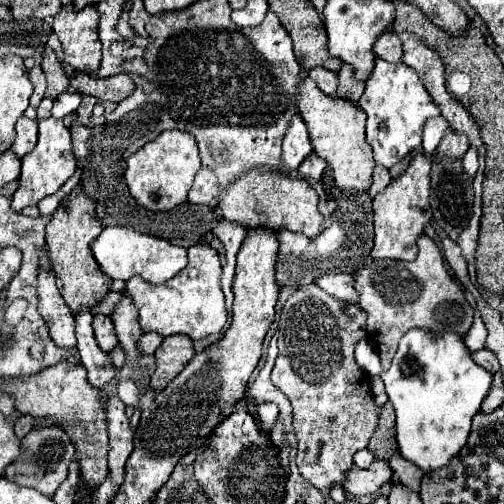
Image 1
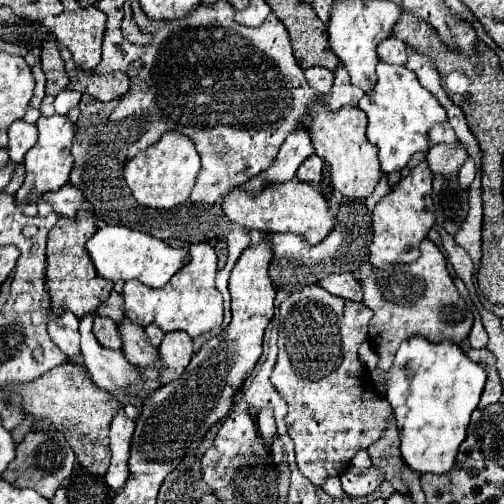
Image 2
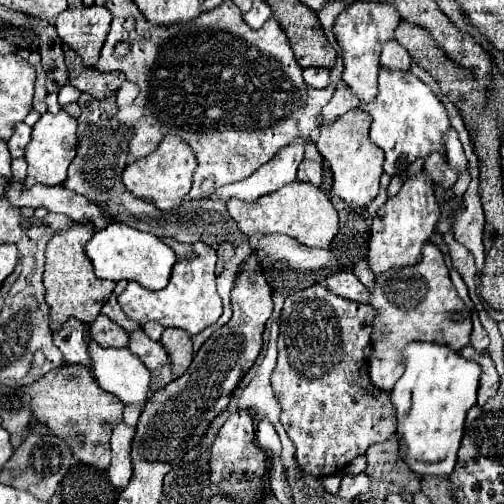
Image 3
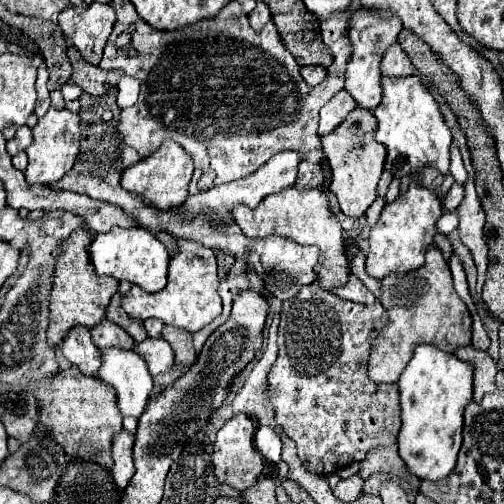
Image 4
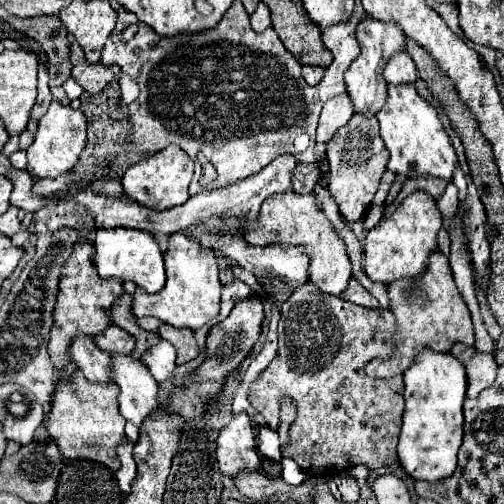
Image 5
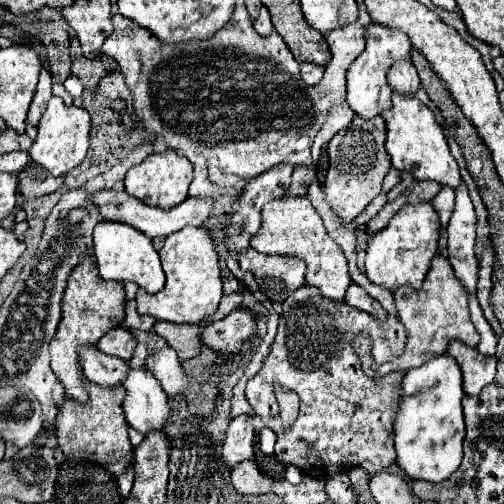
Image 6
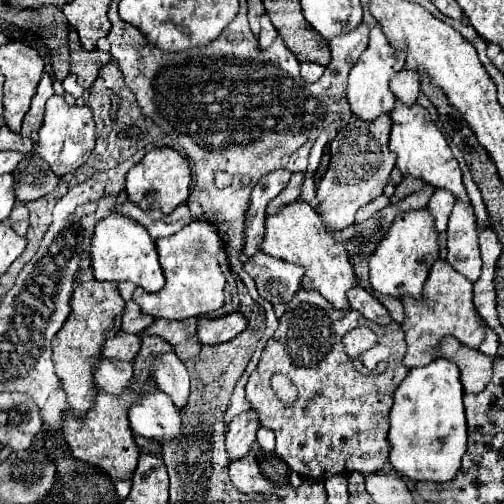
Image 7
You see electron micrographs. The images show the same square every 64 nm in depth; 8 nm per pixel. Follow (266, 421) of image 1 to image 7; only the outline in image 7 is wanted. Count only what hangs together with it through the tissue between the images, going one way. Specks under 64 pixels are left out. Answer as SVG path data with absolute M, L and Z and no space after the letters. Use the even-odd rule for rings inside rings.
M260 428L258 430L258 444L262 446L262 450L272 452L274 450L274 432L270 428Z

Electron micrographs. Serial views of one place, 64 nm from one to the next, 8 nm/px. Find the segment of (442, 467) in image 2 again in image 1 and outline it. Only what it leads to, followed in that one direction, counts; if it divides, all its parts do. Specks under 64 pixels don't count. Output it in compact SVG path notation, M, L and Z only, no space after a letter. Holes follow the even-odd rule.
M410 330L404 334L400 348L392 360L392 366L380 374L386 384L386 394L396 412L396 430L398 430L398 450L400 454L416 464L420 470L430 472L450 464L450 460L460 452L460 448L468 440L470 422L476 412L480 412L480 404L486 398L492 376L488 370L478 366L464 340L456 334L432 334L424 330Z

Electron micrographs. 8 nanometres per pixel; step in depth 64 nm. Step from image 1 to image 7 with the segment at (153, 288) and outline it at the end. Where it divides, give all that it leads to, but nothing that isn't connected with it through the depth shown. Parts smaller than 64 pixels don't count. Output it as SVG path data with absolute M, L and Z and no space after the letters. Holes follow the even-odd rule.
M194 220L180 228L180 232L158 238L156 240L162 270L166 276L166 284L160 292L148 294L142 288L136 288L132 300L152 318L168 318L168 320L184 320L192 316L206 316L224 306L224 284L226 276L218 266L218 254L222 250L222 242L216 226L210 222Z

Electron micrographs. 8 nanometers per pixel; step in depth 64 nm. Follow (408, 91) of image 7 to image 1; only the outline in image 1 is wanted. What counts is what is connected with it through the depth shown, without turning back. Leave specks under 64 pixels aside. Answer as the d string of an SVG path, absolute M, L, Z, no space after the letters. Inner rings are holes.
M386 32L374 44L374 54L386 62L402 62L402 54L404 54L402 40L394 32Z

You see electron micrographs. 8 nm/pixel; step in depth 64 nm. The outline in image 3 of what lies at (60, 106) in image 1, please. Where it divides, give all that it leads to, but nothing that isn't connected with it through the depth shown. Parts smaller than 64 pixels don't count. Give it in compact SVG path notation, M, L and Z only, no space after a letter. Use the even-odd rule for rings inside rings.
M66 84L66 86L58 92L58 102L60 102L60 106L66 106L66 104L70 104L70 102L76 102L78 98L80 98L78 88L74 88L74 86L70 86L70 84Z

